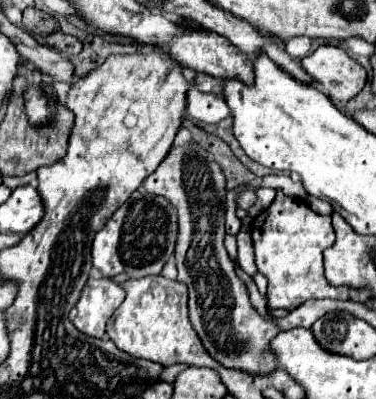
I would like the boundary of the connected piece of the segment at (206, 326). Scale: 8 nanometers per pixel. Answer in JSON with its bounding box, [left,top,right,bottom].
[143,143,283,375]

